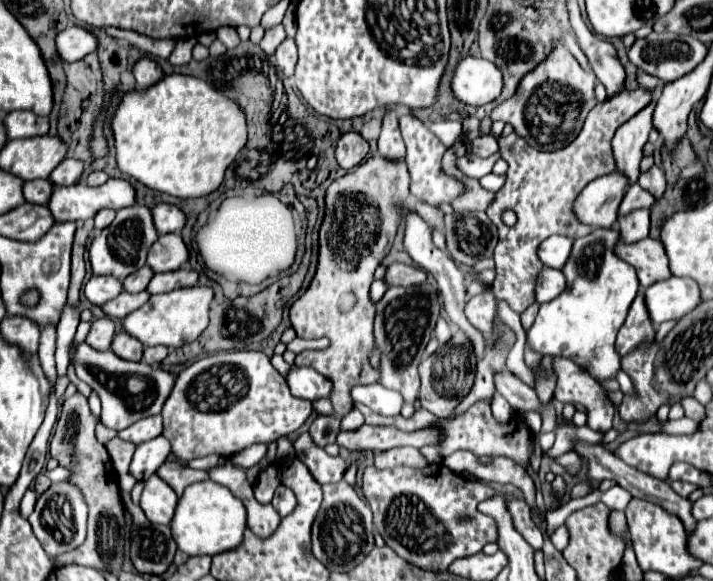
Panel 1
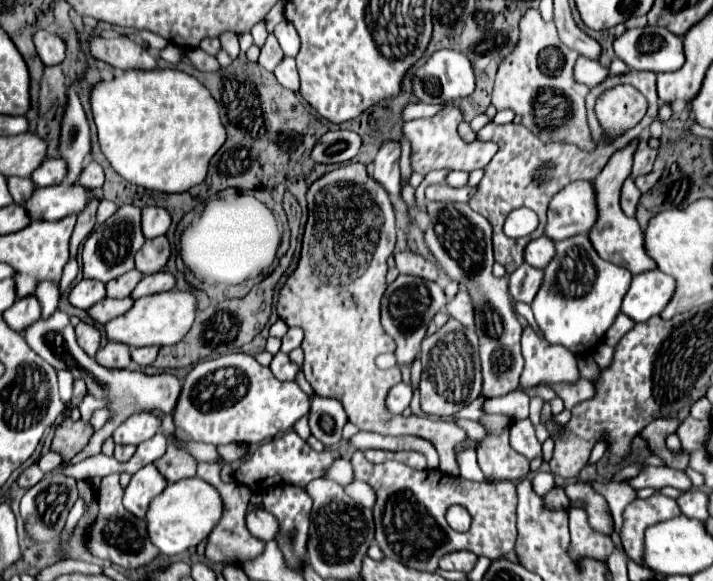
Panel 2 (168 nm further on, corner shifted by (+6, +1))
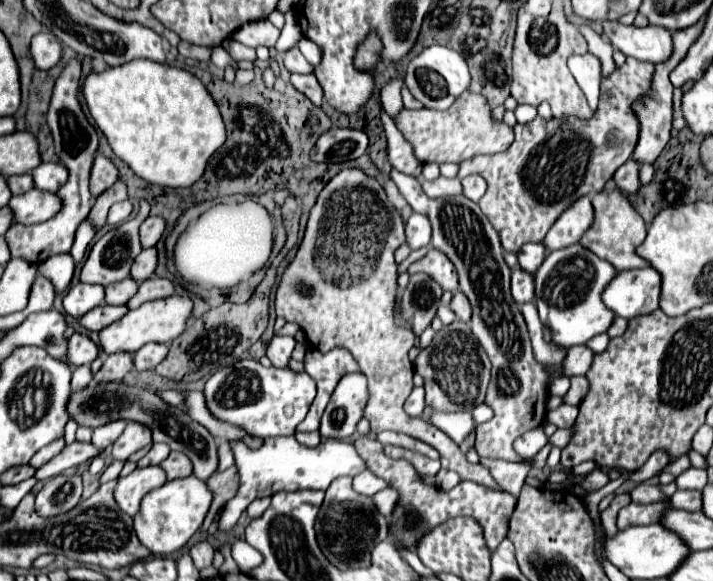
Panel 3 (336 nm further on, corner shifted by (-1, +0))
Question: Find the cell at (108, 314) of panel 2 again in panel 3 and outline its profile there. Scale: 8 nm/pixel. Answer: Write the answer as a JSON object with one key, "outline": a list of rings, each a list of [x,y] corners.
{"outline":[[[101,303],[99,307],[95,307],[95,309],[91,309],[89,313],[85,313],[85,315],[79,319],[79,323],[81,323],[81,327],[85,327],[85,329],[89,329],[89,331],[101,331],[101,329],[107,327],[109,323],[121,319],[125,313],[127,313],[127,307],[125,307],[125,305],[123,305],[123,307],[111,307],[111,305]]]}

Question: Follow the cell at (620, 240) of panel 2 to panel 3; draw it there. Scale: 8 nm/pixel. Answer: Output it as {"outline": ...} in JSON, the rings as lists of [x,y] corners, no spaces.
{"outline":[[[601,191],[599,195],[593,197],[593,209],[595,209],[595,221],[593,225],[583,233],[581,237],[581,245],[587,247],[589,251],[593,251],[599,259],[609,261],[615,269],[639,269],[639,267],[647,267],[649,263],[645,259],[641,259],[639,255],[635,255],[635,249],[643,243],[647,227],[645,221],[639,217],[639,213],[631,207],[629,199],[621,193],[621,191],[613,191],[613,193],[605,193]]]}

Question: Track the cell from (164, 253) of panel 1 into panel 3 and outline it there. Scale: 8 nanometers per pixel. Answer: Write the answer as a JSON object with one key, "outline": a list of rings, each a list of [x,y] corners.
{"outline":[[[153,247],[145,249],[135,257],[135,263],[131,265],[131,279],[141,283],[153,275],[155,267],[157,267],[157,251]]]}

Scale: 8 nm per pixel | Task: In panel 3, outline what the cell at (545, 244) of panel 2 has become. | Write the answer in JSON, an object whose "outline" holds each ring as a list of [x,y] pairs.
{"outline":[[[527,243],[523,251],[517,251],[519,267],[527,273],[535,273],[543,263],[543,259],[545,259],[545,247],[541,243]]]}

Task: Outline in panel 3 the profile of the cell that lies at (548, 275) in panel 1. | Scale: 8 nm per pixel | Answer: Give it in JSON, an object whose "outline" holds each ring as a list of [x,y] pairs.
{"outline":[[[515,267],[511,273],[511,293],[513,299],[523,305],[535,299],[535,285],[533,285],[533,275],[523,271],[521,267]]]}

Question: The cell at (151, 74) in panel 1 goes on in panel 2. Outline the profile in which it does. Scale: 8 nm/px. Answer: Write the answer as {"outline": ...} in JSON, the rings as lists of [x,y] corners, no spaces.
{"outline":[[[94,38],[90,42],[90,52],[94,58],[100,58],[112,64],[118,70],[154,70],[156,60],[130,38]]]}

